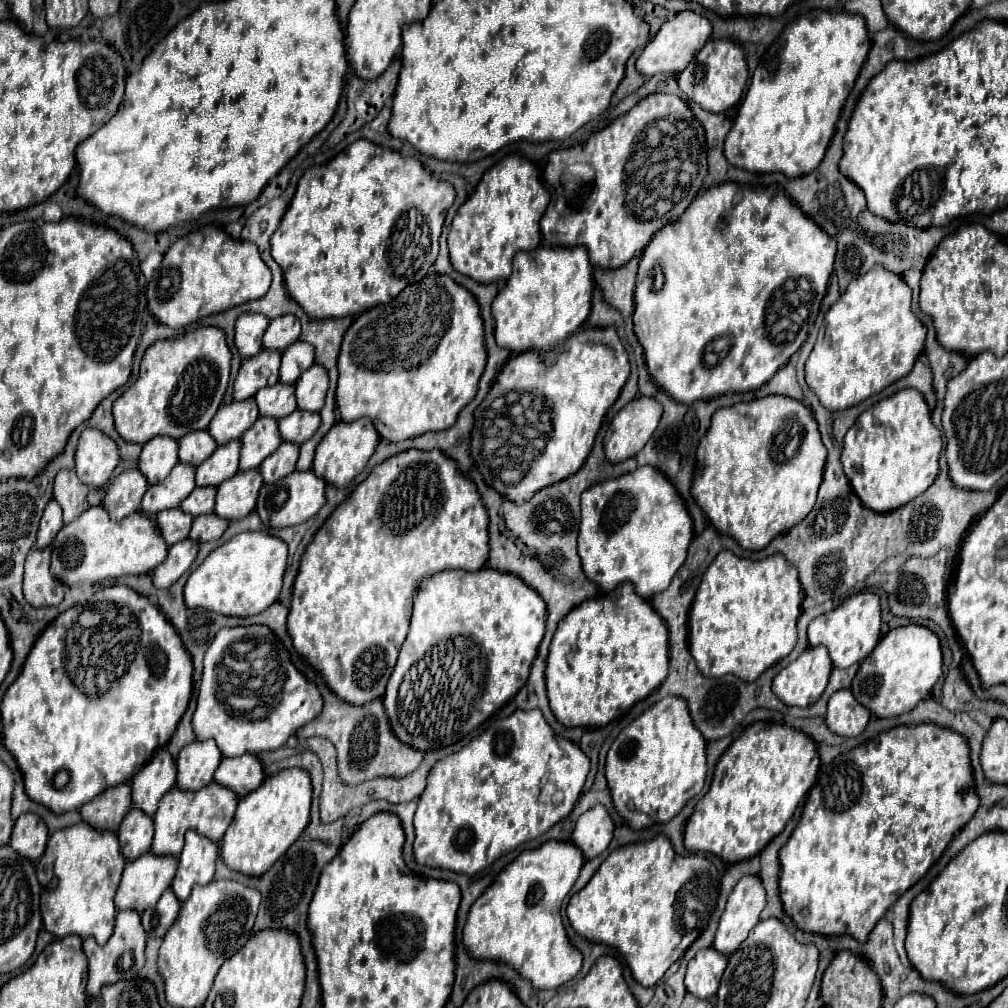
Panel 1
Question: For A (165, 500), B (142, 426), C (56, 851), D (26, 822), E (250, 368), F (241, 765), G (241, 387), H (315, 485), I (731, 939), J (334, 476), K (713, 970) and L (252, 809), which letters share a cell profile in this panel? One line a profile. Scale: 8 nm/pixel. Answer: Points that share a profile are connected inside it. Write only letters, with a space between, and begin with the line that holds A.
A
B
C
D
E G
F
H
I
J
K
L

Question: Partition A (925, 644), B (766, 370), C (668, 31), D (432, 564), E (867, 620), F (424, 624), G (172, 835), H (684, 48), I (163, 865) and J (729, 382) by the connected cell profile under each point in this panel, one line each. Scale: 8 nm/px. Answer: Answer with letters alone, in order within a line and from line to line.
A
B J
C H
D
E
F
G
I

